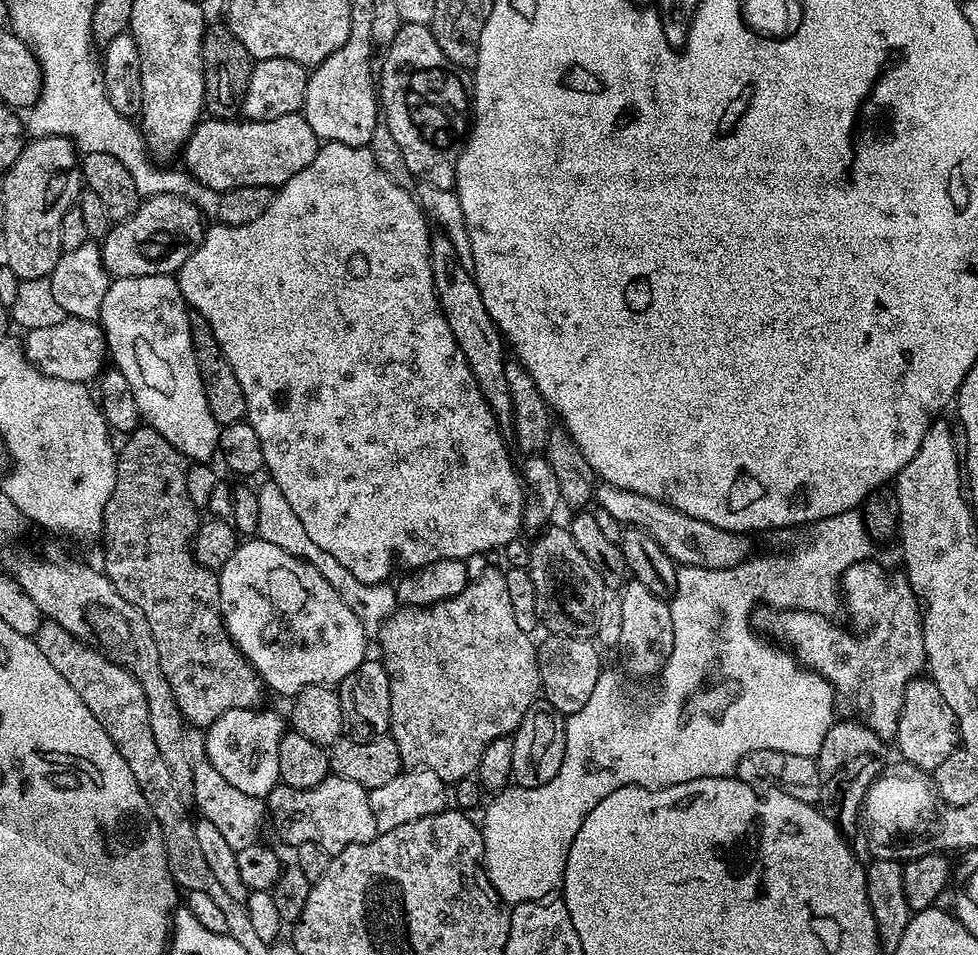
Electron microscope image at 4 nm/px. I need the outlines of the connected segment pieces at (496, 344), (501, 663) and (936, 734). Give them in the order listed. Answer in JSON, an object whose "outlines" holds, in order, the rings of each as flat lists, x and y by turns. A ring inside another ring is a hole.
{"outlines":[[[443,234,433,235,431,241,430,270,434,274,434,290,446,318,446,326,450,326,450,334,454,334,454,342,458,342,458,350,462,350,462,358,466,358,466,366,470,366,470,374,474,374,474,382,478,382,478,390,482,390,482,398,486,398,498,426,501,430,511,429,514,402,510,402,510,382,506,382,508,360,505,338,494,318,490,318,486,311,486,302,482,302,476,277,458,258,454,242]],[[488,568,477,580,476,577,469,579,462,594,449,600,430,604,427,608,397,607,392,617,381,626,378,643,380,643,381,652,379,655,382,657,386,674,390,678,390,698,386,705,386,711,388,711,388,720,392,723,390,735,392,741,398,746,398,750,404,750,403,754,412,760,424,762,426,770,438,774,438,778,442,778,446,782,469,779,475,773,478,762,482,758,482,750,486,750,486,746,490,746,490,742,494,742,494,738,511,737,515,733,516,727,522,722,526,710,530,710,541,695,540,670,537,660,538,648,535,643,532,645,532,639,533,637,529,633,523,632,518,627,518,621,514,619,510,593,507,590,506,578,501,569]],[[928,678,911,680,904,691,904,705,896,723,894,737,899,759,906,764,918,766,929,774,961,743,960,727,954,710,950,710,942,690]]]}

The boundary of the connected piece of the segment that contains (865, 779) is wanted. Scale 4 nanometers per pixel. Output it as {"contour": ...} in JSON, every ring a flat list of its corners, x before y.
{"contour":[[844,720,841,724,840,721,833,723,822,738,822,746,814,757,821,785,836,784,836,800,840,803,840,809,837,810,835,819,844,830,857,827,860,803,864,800,866,790,876,781,886,764,885,741,867,724,853,720]]}

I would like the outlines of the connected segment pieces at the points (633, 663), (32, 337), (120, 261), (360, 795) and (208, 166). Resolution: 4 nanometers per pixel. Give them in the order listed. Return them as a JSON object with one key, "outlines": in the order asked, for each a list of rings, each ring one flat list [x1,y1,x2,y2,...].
{"outlines":[[[625,583,620,596,620,652,624,655,623,671,629,677,655,677,668,660,674,642,669,601,656,596,644,584]],[[65,318,54,326,30,329,23,337,22,347,29,364,50,378,66,379,67,382,95,381,105,371,109,355,104,329,95,320]],[[174,194,149,196,141,199,134,215,113,223,100,244,102,262,112,278,170,276,203,244,205,231,205,217,191,200]],[[330,774,310,790,294,790,277,784,266,798,266,816,270,828,289,846,314,842,330,854,346,850,351,844,370,842,377,836,374,813,370,811,369,789,350,782,350,778]],[[291,112,282,118,274,118,273,120,246,120,236,118,204,118,196,125,196,129,192,131,192,136,188,139,187,144,182,149,182,161,186,167,187,175,195,178,202,187,209,193,219,194,221,192,229,192,235,188,242,186,262,186,273,190,279,189,280,185,287,182,294,174,298,174,298,170,306,170,310,166,310,162,314,162,314,158,318,154,322,141,316,137,314,130,310,130,310,122,306,122,306,118,300,112]]]}

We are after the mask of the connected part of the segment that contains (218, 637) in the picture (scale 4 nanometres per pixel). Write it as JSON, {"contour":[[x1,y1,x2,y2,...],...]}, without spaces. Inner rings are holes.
{"contour":[[147,426,133,428,131,432,127,433,125,440,128,441,125,442,124,449,123,446,119,449,116,461,117,481,114,484,114,492,110,496,104,512,102,531,104,565,102,565,102,571,109,582,116,587,118,594,122,594,122,598,126,598,126,602,133,604,146,618,146,622,150,626,150,634,154,634,154,642,158,646,162,674,166,674,166,682,170,682,170,690,174,690,174,702,178,702,178,710,184,715,185,721,189,725,197,724,200,730,204,730,226,710,234,710,235,708,259,709,261,707,260,699,263,698,264,692,266,693,266,685,257,672,252,669,252,663,237,650,236,643,229,638,228,631,224,628,224,616,220,612,219,575,202,567,196,561,195,554,192,553,192,538,195,536,198,527,198,519,196,520,198,510,194,506,194,502,190,502,190,494,186,494,188,464,184,455,178,450,174,450,174,446,170,446,170,442,166,442,166,438,162,438,162,434,158,434,153,428]]}

